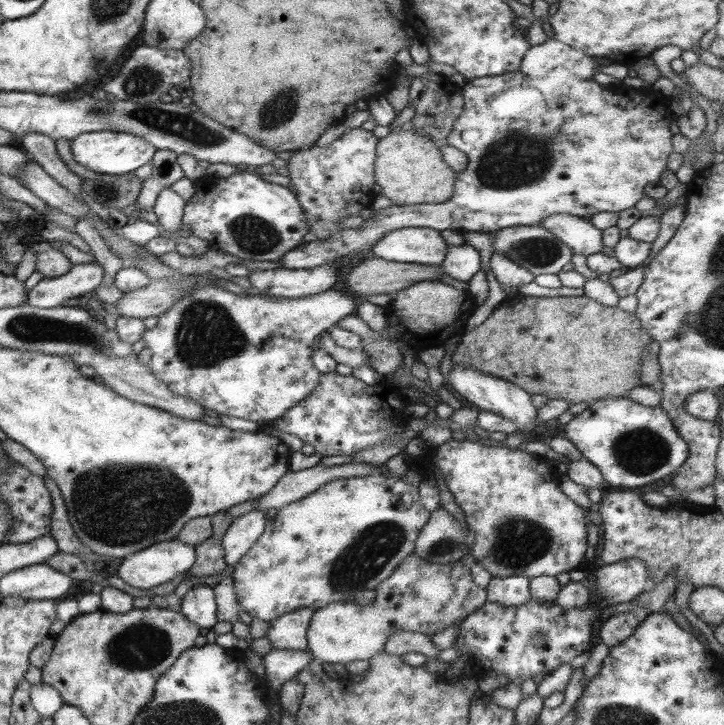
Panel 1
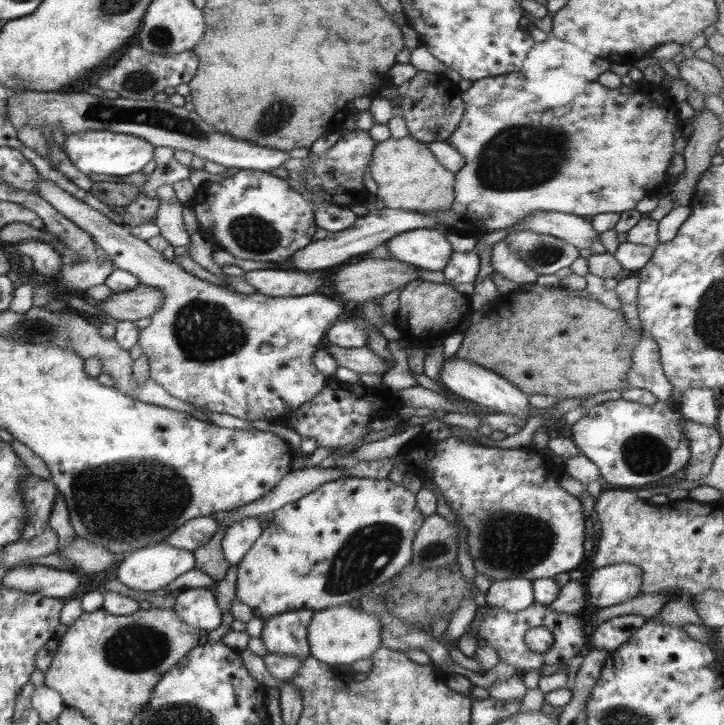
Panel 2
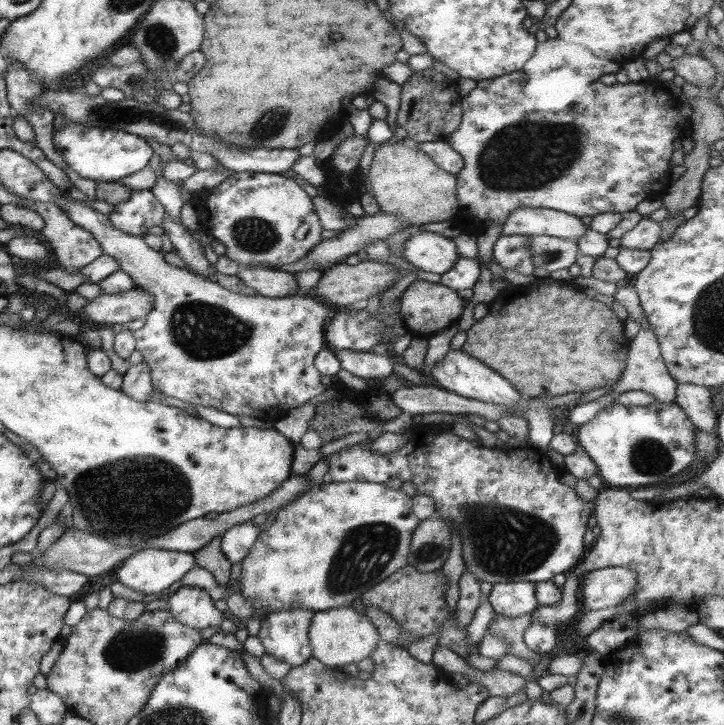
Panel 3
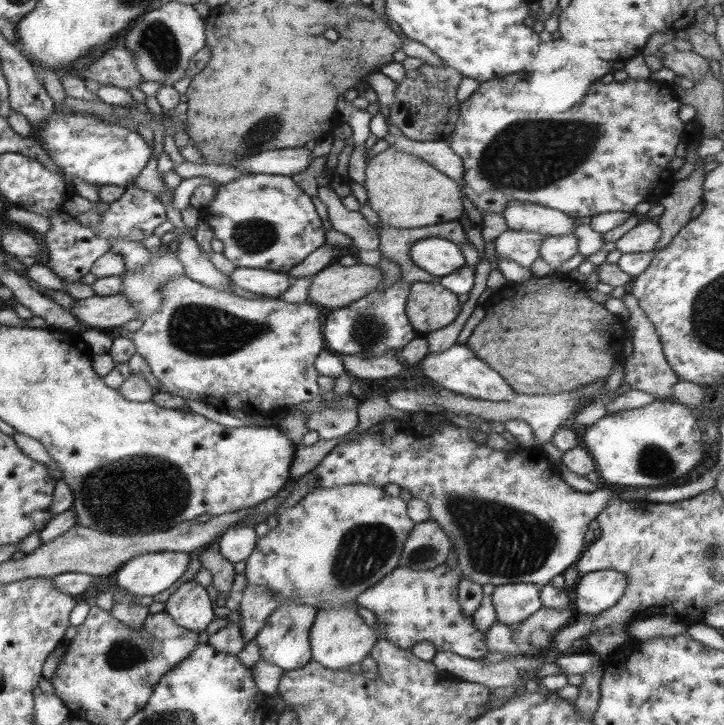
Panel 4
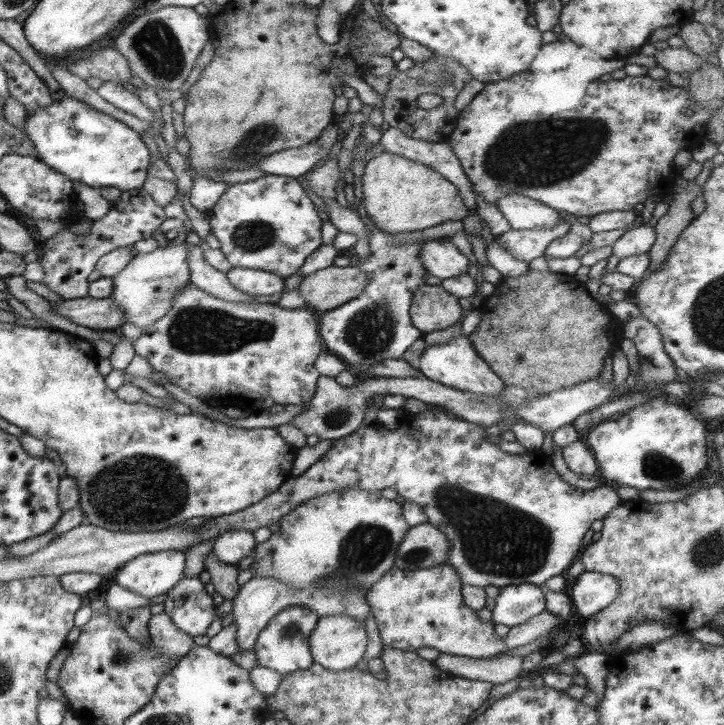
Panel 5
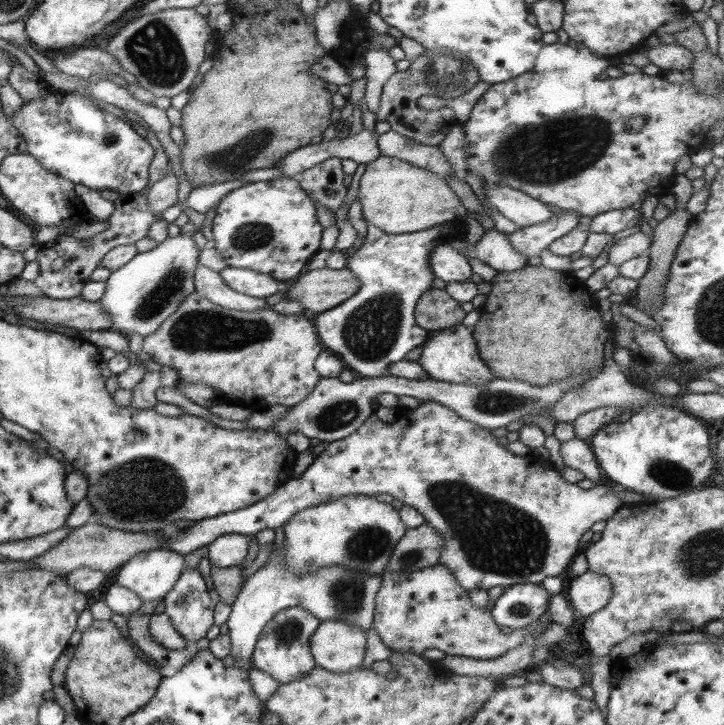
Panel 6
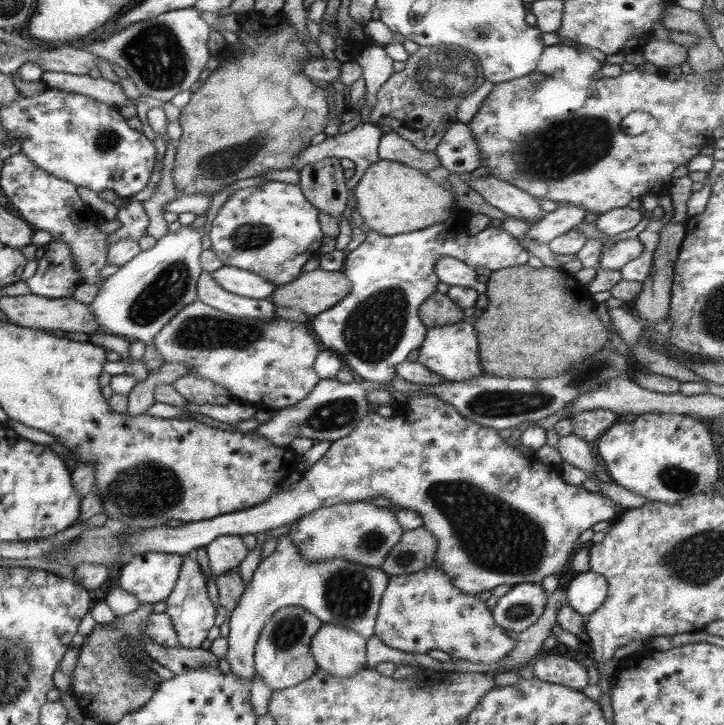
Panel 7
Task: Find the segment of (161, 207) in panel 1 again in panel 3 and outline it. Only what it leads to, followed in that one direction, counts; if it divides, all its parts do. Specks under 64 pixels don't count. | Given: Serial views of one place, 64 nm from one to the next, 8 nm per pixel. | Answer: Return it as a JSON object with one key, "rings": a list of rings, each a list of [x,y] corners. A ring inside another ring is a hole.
{"rings":[[[165,215],[158,224],[162,228],[162,236],[166,236],[172,246],[177,250],[177,256],[183,261],[183,269],[187,270],[193,276],[200,276],[207,280],[215,280],[213,278],[213,269],[203,256],[197,241],[191,237],[186,228],[171,217]]]}

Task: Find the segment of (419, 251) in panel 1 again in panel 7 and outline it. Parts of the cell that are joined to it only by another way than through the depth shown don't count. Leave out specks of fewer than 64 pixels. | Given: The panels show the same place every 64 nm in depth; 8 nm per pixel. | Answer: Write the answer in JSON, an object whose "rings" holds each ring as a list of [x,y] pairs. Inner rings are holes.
{"rings":[[[443,256],[435,262],[433,271],[437,277],[437,281],[447,284],[447,286],[464,286],[474,288],[477,294],[486,291],[486,283],[475,280],[477,276],[473,268],[469,268],[467,264],[451,258],[451,256]]]}

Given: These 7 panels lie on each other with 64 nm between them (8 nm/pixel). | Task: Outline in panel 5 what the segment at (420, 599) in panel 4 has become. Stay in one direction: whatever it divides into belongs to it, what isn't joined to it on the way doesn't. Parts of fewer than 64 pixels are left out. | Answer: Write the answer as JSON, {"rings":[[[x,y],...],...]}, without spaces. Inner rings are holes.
{"rings":[[[445,563],[415,571],[391,567],[377,582],[368,586],[364,599],[375,620],[382,645],[403,652],[429,647],[441,654],[486,659],[529,644],[551,631],[557,632],[563,624],[557,616],[553,618],[547,610],[543,610],[531,621],[513,626],[510,635],[497,638],[491,620],[484,623],[478,618],[478,612],[463,605],[460,590],[460,578]]]}

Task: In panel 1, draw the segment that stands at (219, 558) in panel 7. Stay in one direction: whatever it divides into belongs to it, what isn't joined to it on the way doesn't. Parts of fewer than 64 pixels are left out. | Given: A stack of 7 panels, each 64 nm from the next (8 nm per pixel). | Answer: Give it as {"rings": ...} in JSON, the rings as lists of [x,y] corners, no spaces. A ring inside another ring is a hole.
{"rings":[[[251,509],[232,519],[222,538],[224,561],[227,565],[234,565],[255,544],[264,532],[265,518],[264,511]]]}

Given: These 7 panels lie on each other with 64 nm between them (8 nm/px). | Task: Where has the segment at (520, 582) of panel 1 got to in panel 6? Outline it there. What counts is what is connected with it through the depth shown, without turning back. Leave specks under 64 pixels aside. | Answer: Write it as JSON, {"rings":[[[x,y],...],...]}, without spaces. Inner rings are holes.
{"rings":[[[542,585],[506,586],[489,609],[491,619],[512,630],[529,626],[545,614],[549,596]]]}

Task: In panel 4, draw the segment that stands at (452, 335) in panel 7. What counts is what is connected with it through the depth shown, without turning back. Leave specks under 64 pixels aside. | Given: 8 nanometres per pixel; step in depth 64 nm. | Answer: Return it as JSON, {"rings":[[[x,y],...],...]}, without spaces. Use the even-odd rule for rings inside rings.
{"rings":[[[454,343],[445,351],[429,353],[419,362],[422,372],[435,382],[438,387],[454,393],[469,394],[490,402],[514,399],[514,390],[486,362],[479,360],[464,344]]]}

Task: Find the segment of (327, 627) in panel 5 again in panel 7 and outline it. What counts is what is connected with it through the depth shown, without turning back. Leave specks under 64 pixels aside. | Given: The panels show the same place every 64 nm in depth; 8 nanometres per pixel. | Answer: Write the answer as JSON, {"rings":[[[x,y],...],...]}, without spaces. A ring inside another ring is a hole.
{"rings":[[[322,624],[311,638],[309,653],[316,667],[333,678],[347,678],[365,669],[366,640],[353,630]]]}

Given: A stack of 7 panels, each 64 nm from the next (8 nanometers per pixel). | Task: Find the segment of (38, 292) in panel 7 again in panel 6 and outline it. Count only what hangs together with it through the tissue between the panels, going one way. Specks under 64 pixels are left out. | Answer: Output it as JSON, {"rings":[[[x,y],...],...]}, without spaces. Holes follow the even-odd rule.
{"rings":[[[137,192],[121,194],[112,204],[114,210],[105,220],[107,226],[89,237],[86,245],[67,234],[59,234],[52,241],[36,244],[39,256],[35,261],[39,267],[38,275],[32,281],[46,297],[57,300],[79,297],[85,283],[90,280],[89,276],[108,250],[121,244],[134,244],[136,240],[146,236],[149,227],[158,218],[162,218],[161,214],[154,213],[149,208],[146,196]]]}

